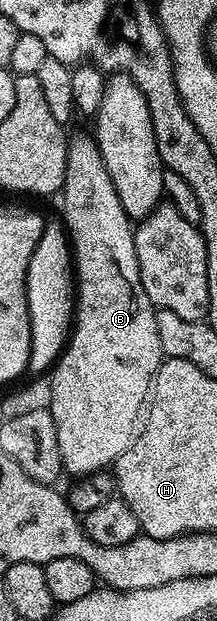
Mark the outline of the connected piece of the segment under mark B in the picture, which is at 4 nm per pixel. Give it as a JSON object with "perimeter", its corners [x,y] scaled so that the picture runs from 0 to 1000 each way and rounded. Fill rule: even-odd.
{"perimeter":[[[336,221],[318,227],[290,319],[286,357],[341,411],[359,478],[341,486],[341,530],[230,602],[244,615],[230,659],[267,696],[267,728],[295,749],[290,762],[419,767],[493,758],[535,746],[544,734],[599,721],[631,691],[627,671],[641,667],[650,671],[687,646],[700,610],[737,591],[747,565],[719,520],[724,494],[705,493],[691,477],[673,477],[673,464],[654,464],[618,393],[618,357],[562,335],[544,309],[525,309],[525,290],[507,290],[507,277],[488,277],[488,264],[461,240],[442,237],[438,221]]]}

